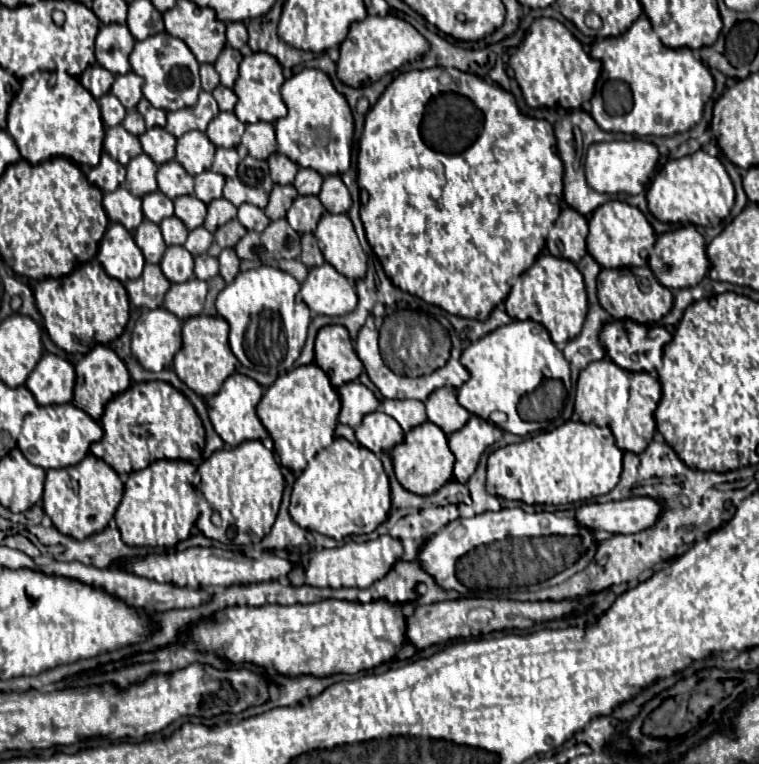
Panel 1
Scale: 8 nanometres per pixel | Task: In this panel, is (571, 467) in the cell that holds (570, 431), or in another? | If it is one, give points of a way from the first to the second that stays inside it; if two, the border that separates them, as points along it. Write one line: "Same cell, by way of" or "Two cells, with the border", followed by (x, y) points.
Same cell, by way of (562, 447), (565, 466)

